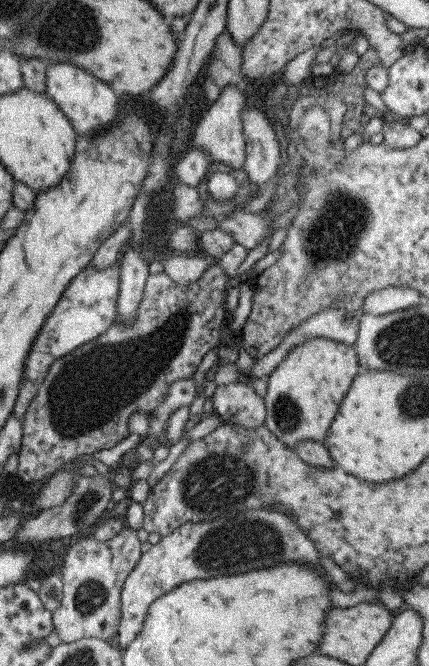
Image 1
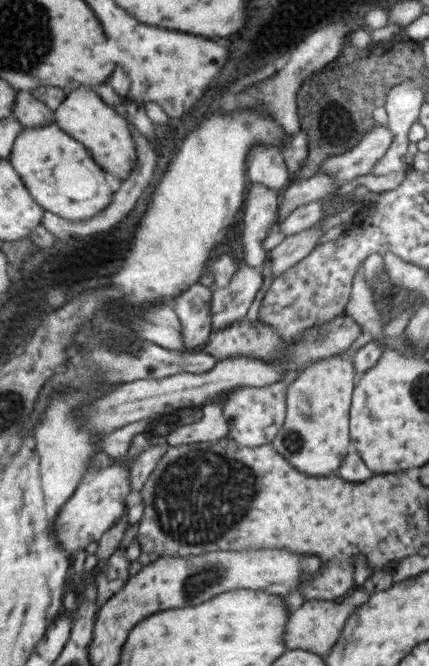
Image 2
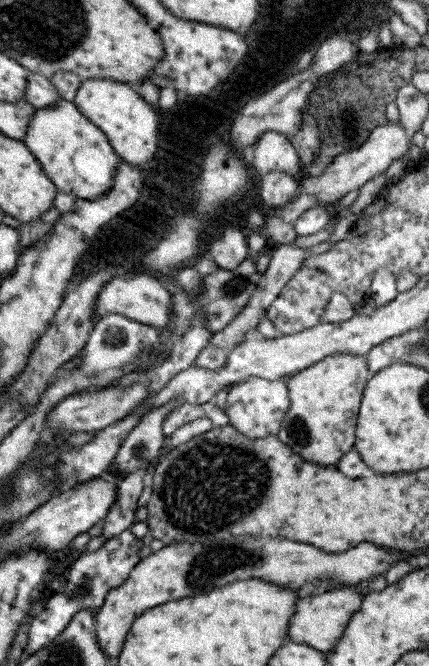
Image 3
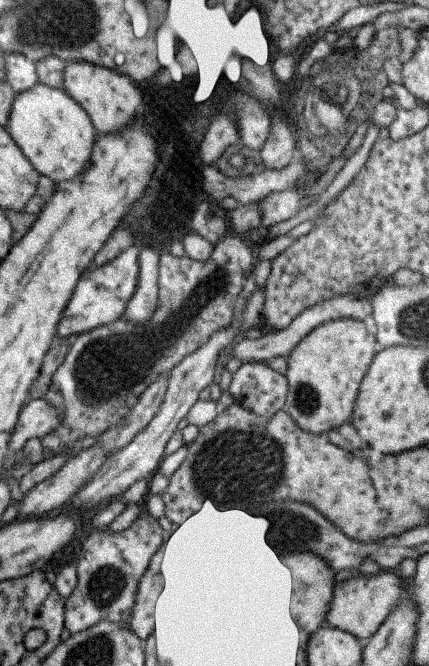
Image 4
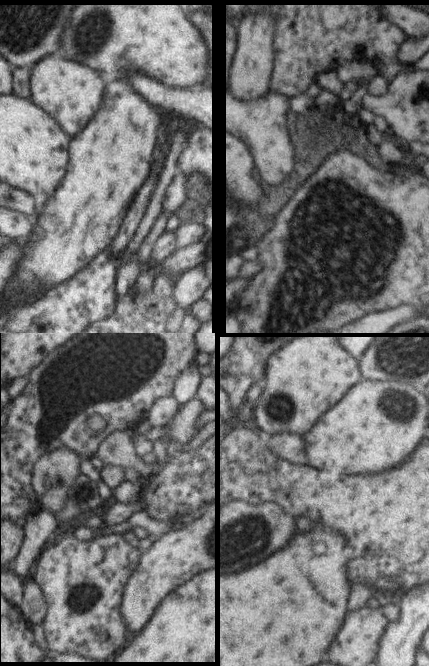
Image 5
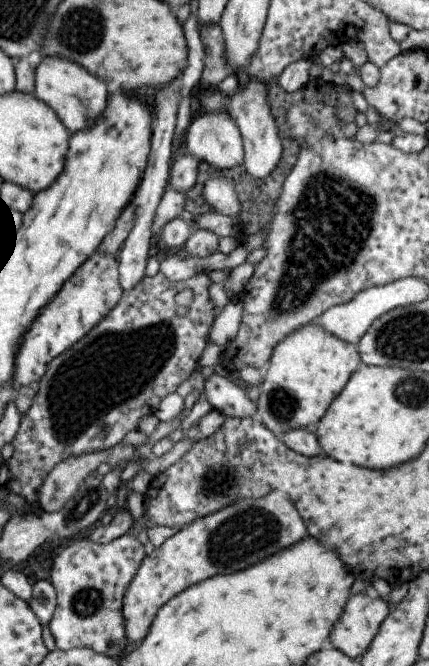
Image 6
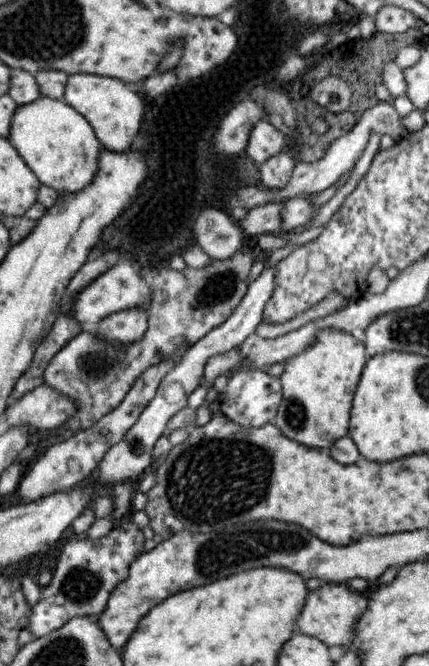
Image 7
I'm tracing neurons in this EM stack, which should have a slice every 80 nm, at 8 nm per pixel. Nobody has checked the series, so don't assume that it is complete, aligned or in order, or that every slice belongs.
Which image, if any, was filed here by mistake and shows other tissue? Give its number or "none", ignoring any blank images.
none

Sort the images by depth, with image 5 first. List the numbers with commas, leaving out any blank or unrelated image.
5, 6, 1, 4, 7, 3, 2

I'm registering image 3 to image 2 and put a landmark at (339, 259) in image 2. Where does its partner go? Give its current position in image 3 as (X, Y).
(352, 261)

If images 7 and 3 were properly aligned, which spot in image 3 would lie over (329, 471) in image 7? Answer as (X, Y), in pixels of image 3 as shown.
(329, 481)

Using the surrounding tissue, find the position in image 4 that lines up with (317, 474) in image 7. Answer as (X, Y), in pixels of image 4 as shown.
(331, 465)

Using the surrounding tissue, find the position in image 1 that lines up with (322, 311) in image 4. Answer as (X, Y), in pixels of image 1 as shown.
(308, 332)

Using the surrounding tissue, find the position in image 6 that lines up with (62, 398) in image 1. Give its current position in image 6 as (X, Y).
(64, 392)

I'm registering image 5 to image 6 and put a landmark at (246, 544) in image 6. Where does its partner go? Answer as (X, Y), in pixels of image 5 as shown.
(239, 554)

